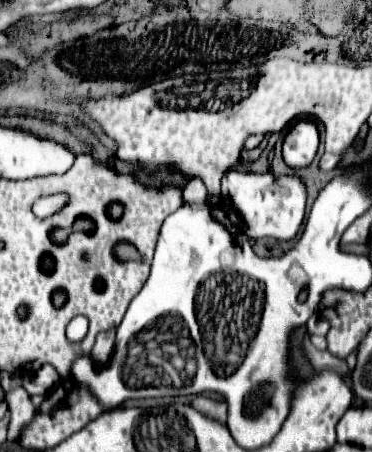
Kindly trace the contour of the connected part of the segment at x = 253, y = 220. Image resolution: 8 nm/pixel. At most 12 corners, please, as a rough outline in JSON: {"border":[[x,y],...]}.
{"border":[[231,171],[223,201],[243,231],[289,241],[301,227],[299,175]]}

